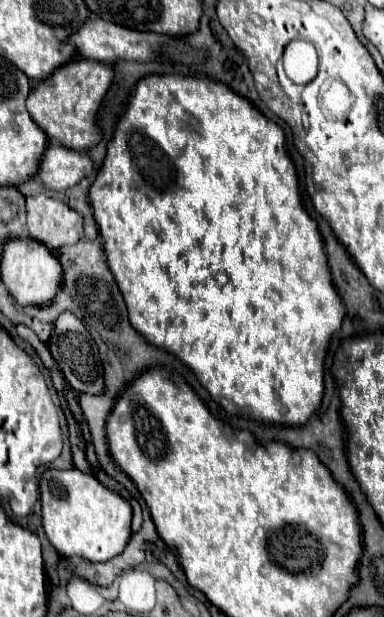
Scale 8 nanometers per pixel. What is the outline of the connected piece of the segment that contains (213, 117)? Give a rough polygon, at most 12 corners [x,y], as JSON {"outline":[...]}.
{"outline":[[146,75],[90,185],[130,323],[300,427],[342,327],[284,129]]}

